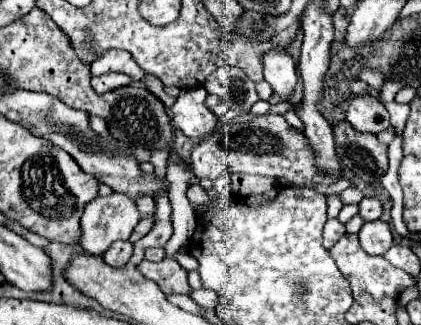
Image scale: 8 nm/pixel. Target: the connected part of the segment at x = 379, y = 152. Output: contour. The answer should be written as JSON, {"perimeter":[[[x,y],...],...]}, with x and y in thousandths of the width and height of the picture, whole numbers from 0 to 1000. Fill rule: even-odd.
{"perimeter":[[[822,369],[789,388],[798,474],[817,517],[836,523],[860,554],[903,554],[922,523],[922,449],[898,437],[893,412],[865,412],[841,400]]]}

